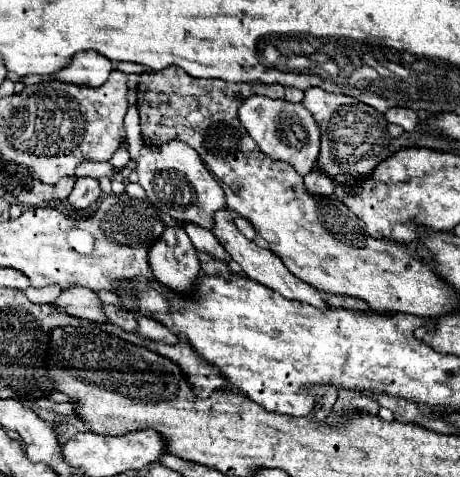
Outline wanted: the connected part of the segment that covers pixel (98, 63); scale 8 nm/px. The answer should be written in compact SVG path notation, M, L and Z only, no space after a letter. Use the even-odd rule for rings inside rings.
M79 52L73 62L55 72L55 78L61 82L71 82L79 86L101 86L113 70L113 62L95 52Z

